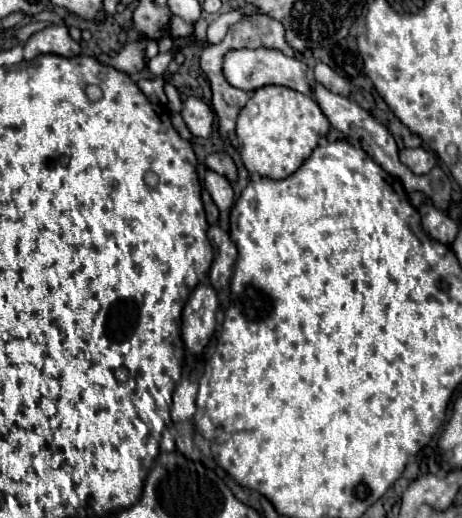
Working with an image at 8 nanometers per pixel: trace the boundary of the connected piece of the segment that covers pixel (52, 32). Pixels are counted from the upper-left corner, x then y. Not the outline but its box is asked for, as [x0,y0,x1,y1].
[23,25,81,61]

